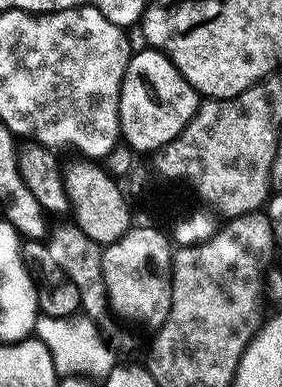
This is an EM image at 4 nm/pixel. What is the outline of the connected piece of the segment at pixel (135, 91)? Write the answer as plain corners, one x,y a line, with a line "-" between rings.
148,46
142,49
142,52
134,51
130,55
127,70
123,74
123,86
119,94
119,122
124,143
134,153
156,154
179,135
187,122
191,122
197,112
199,93
162,52

